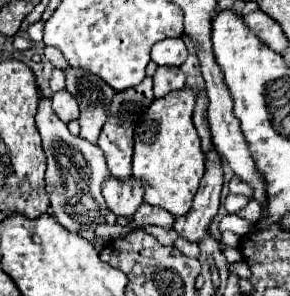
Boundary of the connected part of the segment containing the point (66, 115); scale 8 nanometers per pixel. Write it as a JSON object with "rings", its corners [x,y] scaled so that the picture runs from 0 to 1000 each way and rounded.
{"rings":[[[203,307],[183,321],[183,375],[197,382],[197,395],[224,416],[252,409],[272,395],[272,361],[266,361],[266,341],[245,328],[238,307]]]}

